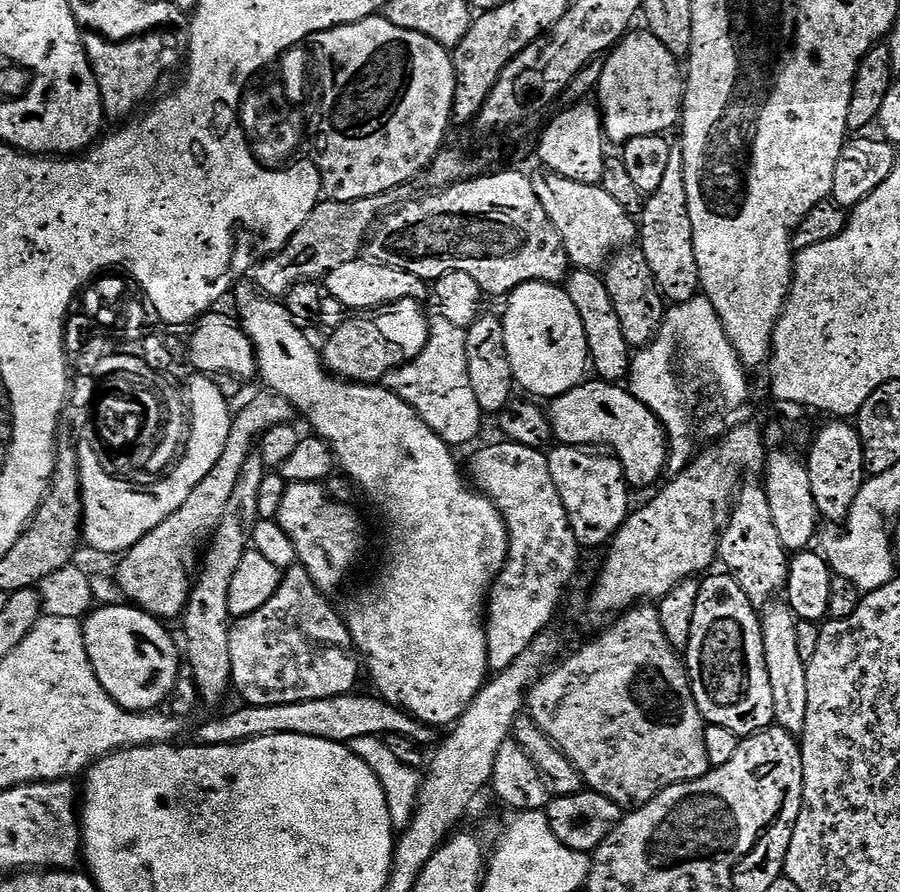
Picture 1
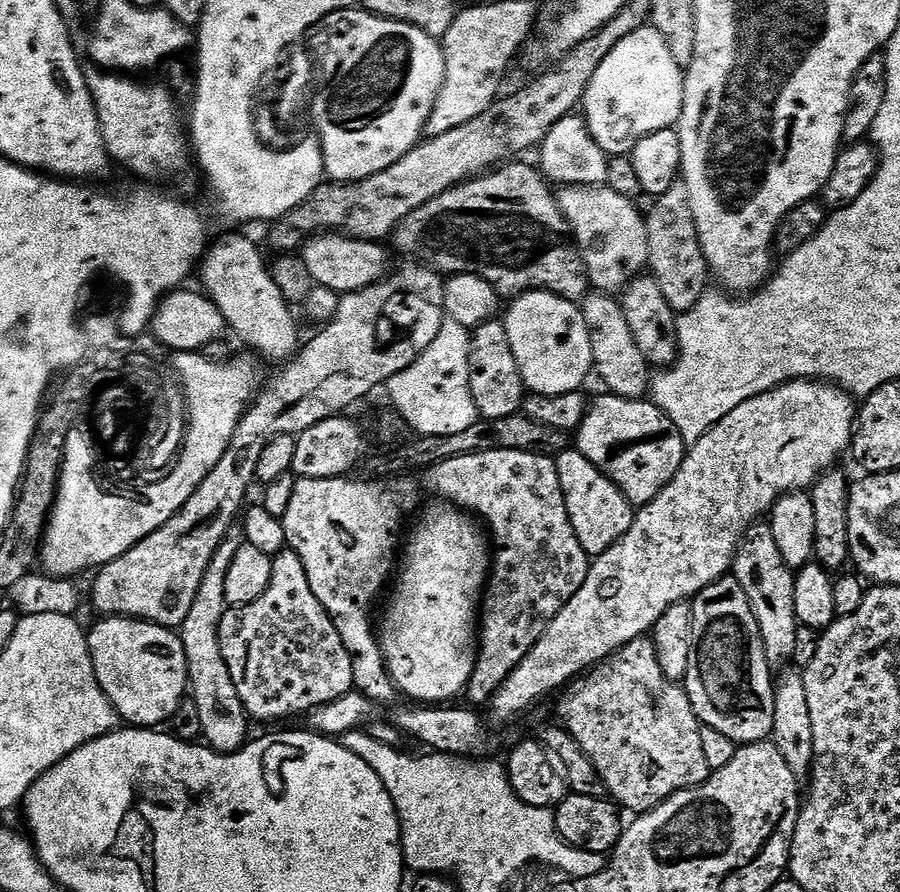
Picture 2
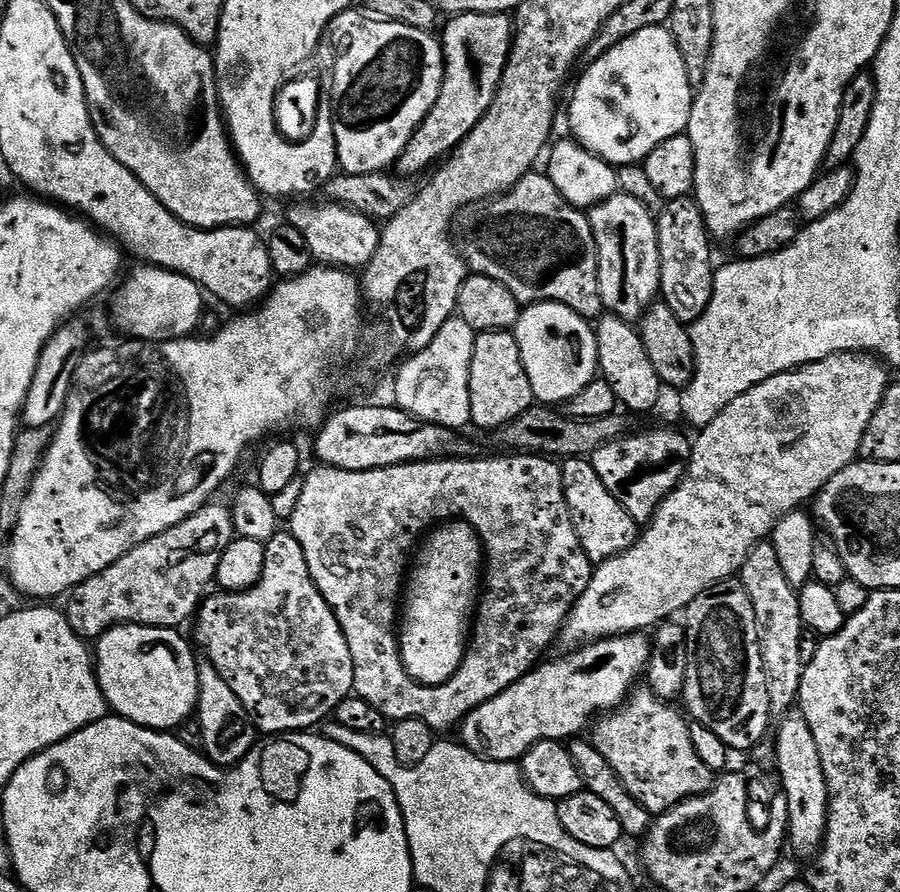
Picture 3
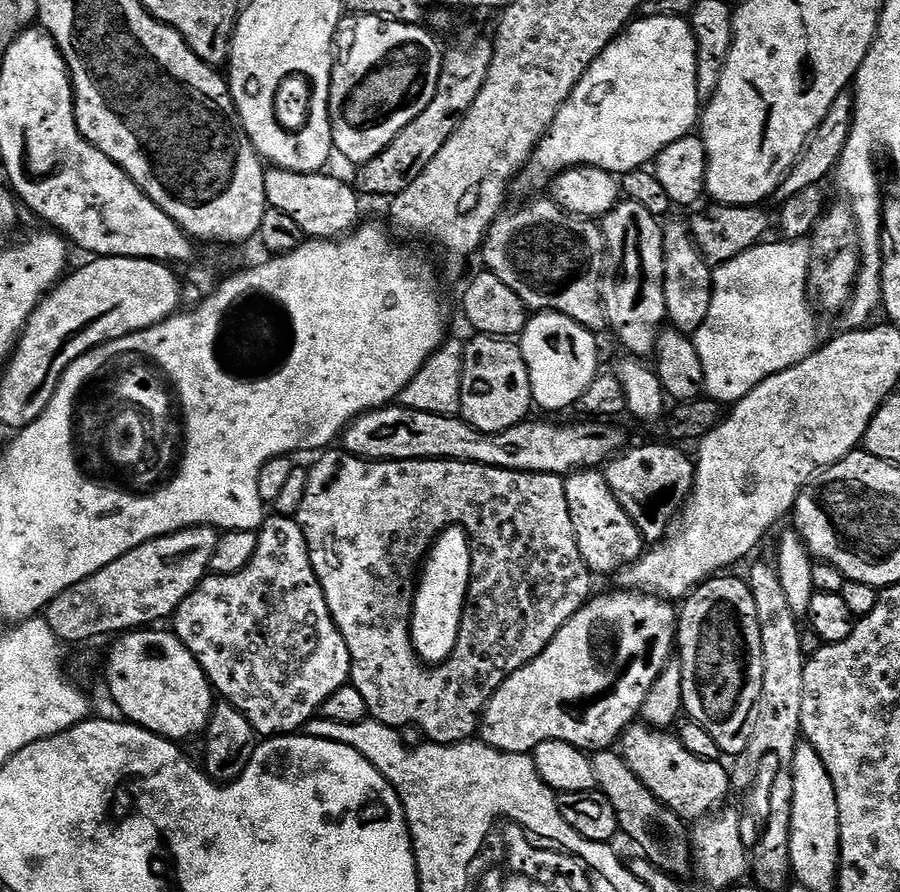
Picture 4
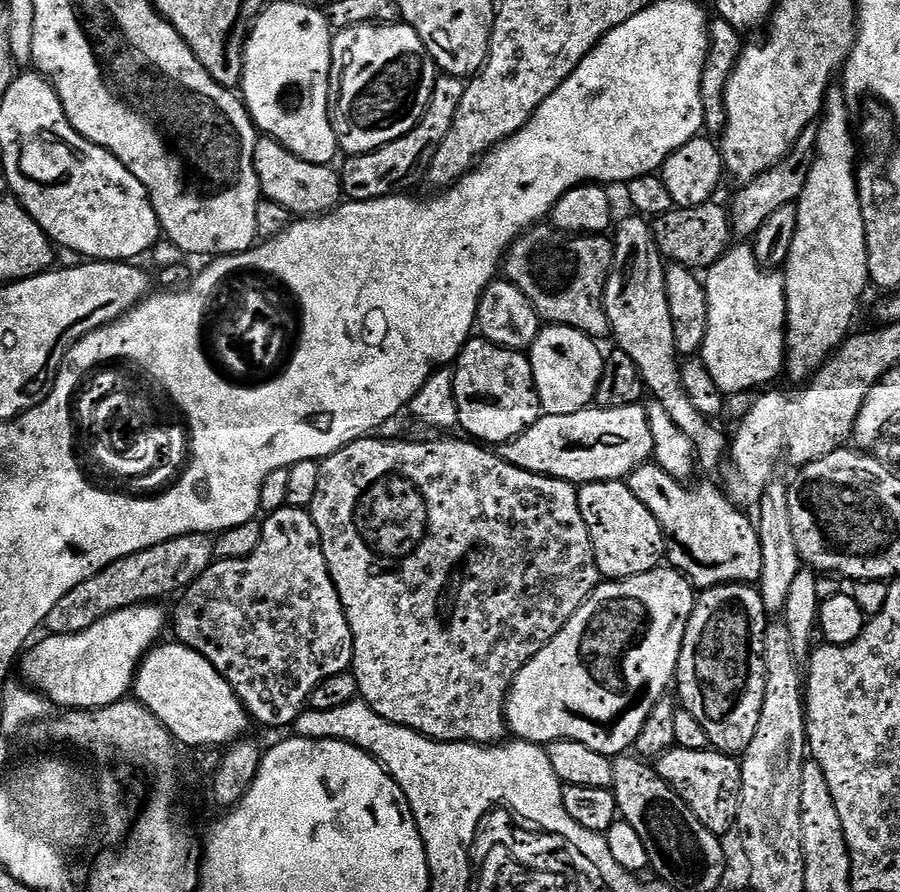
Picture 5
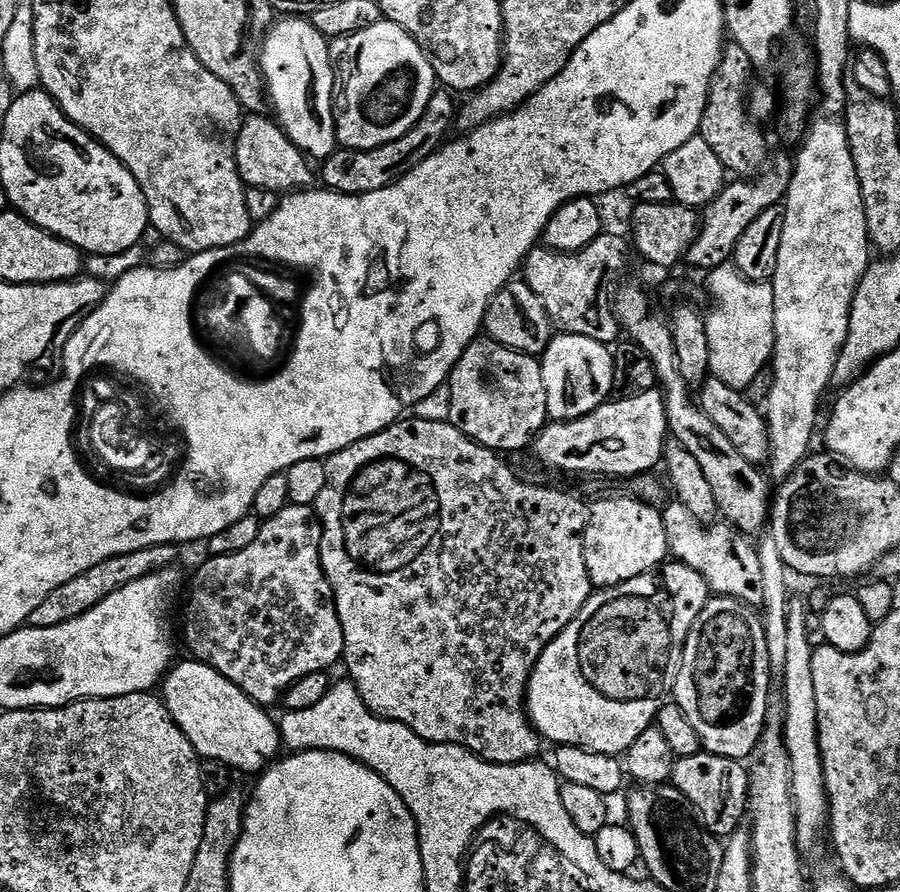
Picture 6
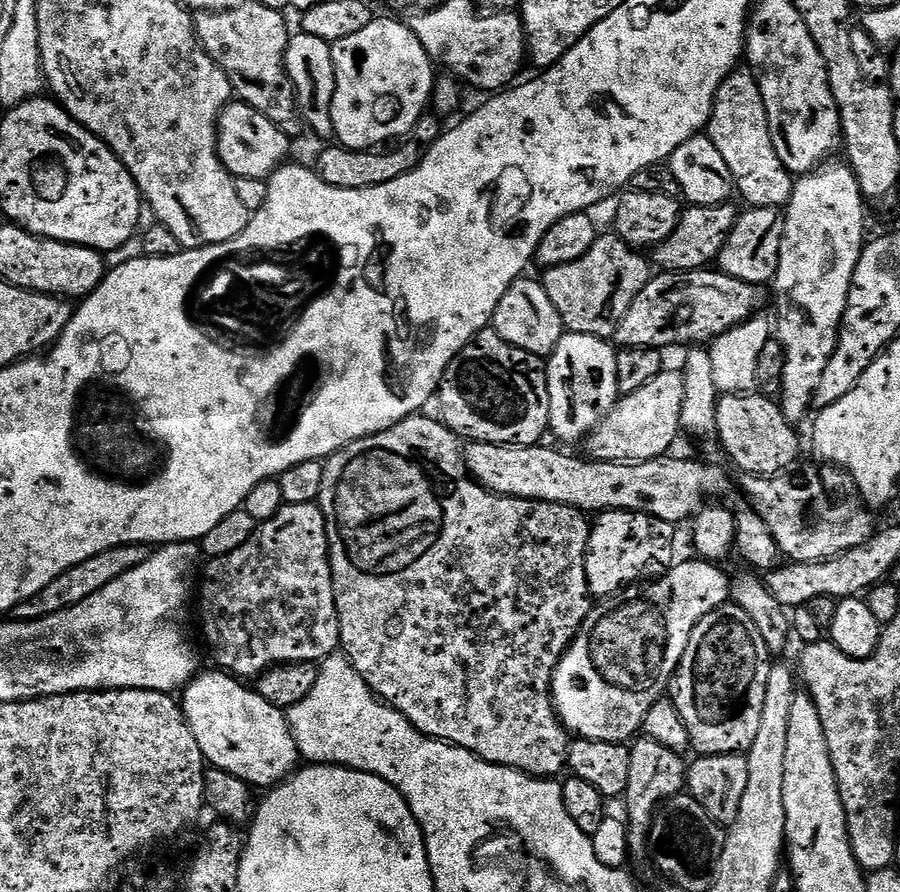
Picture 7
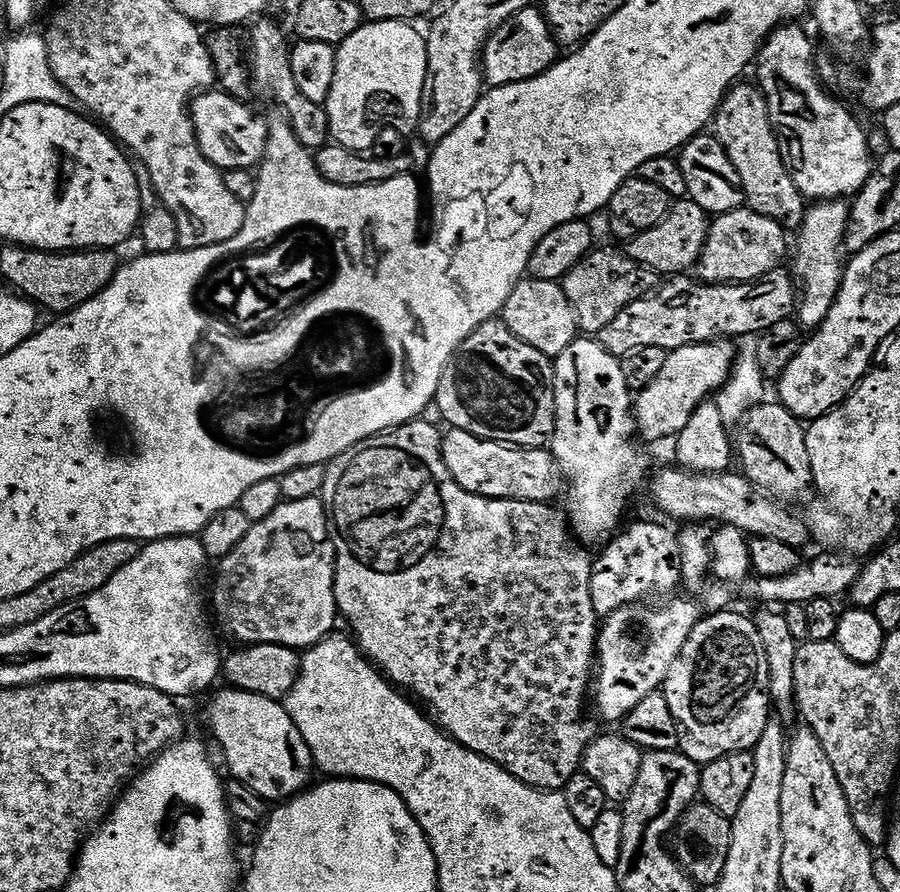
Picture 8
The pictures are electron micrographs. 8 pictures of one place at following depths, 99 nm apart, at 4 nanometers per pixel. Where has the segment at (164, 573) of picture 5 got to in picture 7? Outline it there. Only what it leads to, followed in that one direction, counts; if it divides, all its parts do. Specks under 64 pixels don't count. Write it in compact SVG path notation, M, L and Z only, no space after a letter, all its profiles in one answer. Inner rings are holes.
M133 542L114 546L110 550L102 550L98 554L94 554L94 558L86 558L86 562L78 562L78 566L74 566L63 572L58 578L54 578L54 582L50 582L50 586L46 586L46 590L38 590L38 594L34 594L34 598L23 600L21 604L15 605L15 619L20 622L41 620L50 614L69 608L72 604L80 604L86 598L97 594L104 586L109 586L110 582L120 575L126 574L140 563L146 562L152 554L153 549L144 542Z

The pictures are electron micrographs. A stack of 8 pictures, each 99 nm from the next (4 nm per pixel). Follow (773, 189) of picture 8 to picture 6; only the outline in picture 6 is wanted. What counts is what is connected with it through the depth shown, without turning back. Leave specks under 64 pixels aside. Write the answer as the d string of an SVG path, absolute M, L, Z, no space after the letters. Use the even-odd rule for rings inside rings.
M731 42L725 43L724 52L718 62L718 70L714 70L714 78L710 82L706 110L702 114L698 133L708 143L710 150L718 154L724 169L736 178L759 176L770 159L768 140L764 137L763 130L756 125L759 123L750 111L750 89L754 84L753 68L750 54L746 54L742 46Z

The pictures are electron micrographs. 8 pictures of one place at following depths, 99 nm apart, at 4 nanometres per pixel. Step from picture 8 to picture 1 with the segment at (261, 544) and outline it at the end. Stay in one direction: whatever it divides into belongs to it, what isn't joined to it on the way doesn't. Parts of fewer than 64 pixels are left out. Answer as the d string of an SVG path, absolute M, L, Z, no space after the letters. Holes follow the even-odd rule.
M293 566L281 575L274 598L262 610L241 616L231 625L232 683L245 705L310 702L346 696L355 689L362 664L345 617L339 616L328 600L306 569Z

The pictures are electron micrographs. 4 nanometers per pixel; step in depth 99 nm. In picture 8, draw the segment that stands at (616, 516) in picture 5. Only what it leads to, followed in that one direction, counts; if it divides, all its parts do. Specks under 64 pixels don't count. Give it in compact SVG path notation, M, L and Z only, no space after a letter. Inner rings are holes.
M632 524L626 528L617 531L603 545L604 553L594 560L590 598L594 598L594 610L600 618L614 614L623 604L641 603L651 592L675 593L672 591L682 584L677 533L664 524Z

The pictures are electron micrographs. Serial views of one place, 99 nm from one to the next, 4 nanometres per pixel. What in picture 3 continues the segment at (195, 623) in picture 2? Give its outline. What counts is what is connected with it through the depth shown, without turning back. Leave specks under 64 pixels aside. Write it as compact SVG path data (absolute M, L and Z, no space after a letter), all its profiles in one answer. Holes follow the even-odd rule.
M207 658L201 659L196 665L198 670L198 702L196 703L195 719L202 730L202 749L205 756L219 768L234 768L241 764L248 752L258 743L258 729L252 715L242 706L238 694L230 690L230 682L218 674L218 670Z

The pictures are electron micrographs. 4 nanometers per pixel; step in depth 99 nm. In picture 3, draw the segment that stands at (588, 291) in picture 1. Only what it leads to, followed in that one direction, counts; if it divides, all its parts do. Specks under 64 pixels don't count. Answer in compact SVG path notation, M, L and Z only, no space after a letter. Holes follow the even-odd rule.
M604 314L595 321L594 331L598 346L598 372L603 380L610 382L610 390L614 390L617 405L624 407L625 404L629 408L625 409L632 414L650 411L660 400L662 385L646 354L646 346L642 346L637 325L617 316Z

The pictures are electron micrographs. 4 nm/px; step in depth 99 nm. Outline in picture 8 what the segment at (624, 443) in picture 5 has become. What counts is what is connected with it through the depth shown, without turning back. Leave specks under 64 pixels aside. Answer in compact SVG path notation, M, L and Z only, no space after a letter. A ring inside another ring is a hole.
M731 339L711 340L705 344L682 346L668 353L666 366L658 378L638 393L634 400L634 424L648 440L668 440L679 436L690 422L690 414L709 398L715 397L721 386L728 381L732 367L736 365L738 348Z

